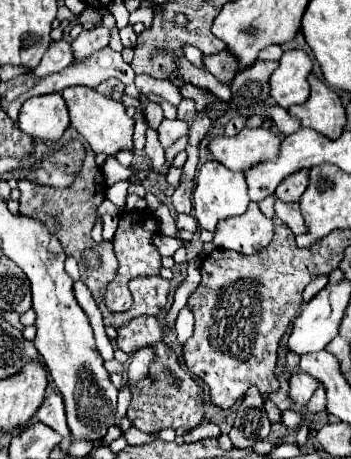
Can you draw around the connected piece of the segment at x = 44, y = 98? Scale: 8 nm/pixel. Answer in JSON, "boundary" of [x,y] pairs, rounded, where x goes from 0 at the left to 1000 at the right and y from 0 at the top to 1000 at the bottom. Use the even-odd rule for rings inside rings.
{"boundary":[[[171,203],[91,211],[63,229],[51,268],[57,281],[91,303],[120,312],[165,312],[182,285],[199,277],[188,220]]]}

